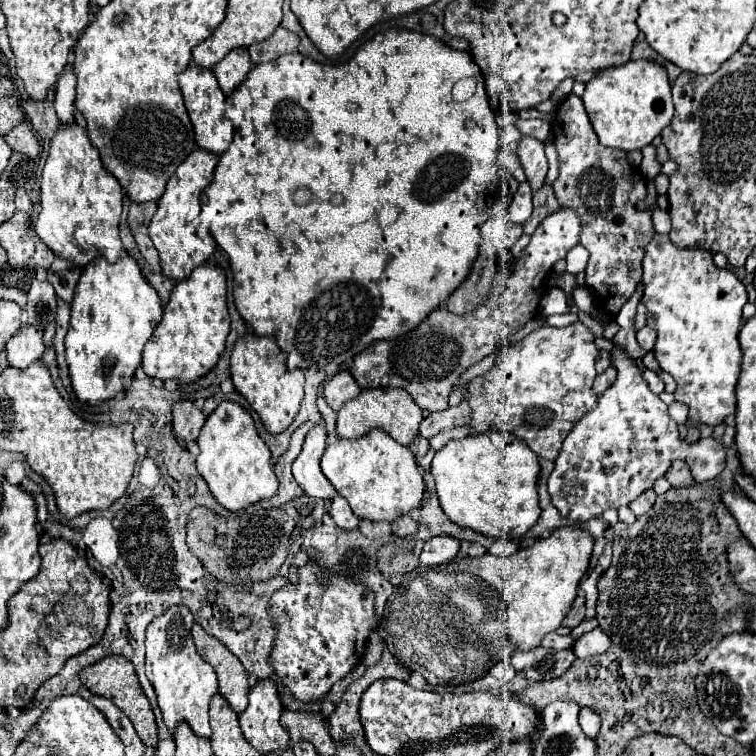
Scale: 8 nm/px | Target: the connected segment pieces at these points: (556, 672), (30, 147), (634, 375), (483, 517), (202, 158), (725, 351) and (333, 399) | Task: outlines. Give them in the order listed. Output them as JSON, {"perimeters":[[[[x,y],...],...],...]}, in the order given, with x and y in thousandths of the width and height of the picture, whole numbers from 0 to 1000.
{"perimeters":[[[[710,856],[700,864],[679,864],[676,880],[684,890],[689,890],[700,901],[724,901],[742,896],[755,877],[761,874],[761,864],[755,858],[734,861]]],[[[28,163],[20,171],[15,171],[7,179],[7,187],[22,202],[30,202],[36,208],[49,208],[52,205],[52,187],[49,187],[44,171],[36,163]]],[[[811,454],[806,475],[816,488],[816,501],[745,583],[734,620],[724,634],[729,665],[742,684],[766,692],[795,684],[803,673],[832,671],[885,623],[893,607],[903,607],[922,636],[940,636],[959,620],[959,591],[951,583],[927,581],[925,589],[911,589],[898,581],[882,536],[858,515],[843,480],[819,456]]],[[[644,570],[639,575],[620,575],[612,581],[597,581],[583,597],[575,599],[570,612],[570,628],[575,631],[575,647],[589,681],[607,697],[626,700],[636,708],[652,713],[684,713],[697,705],[713,687],[713,657],[710,657],[710,631],[713,607],[689,583],[673,583],[665,578],[671,573]]],[[[258,197],[221,239],[218,255],[210,263],[208,282],[197,295],[197,313],[205,329],[210,332],[213,361],[229,372],[247,369],[253,358],[269,351],[284,332],[282,311],[263,292],[263,261],[269,250],[282,239],[282,226],[287,213],[290,213],[287,205],[274,202],[269,197]]],[[[866,308],[864,319],[858,321],[858,329],[853,335],[853,345],[851,345],[851,372],[853,372],[853,385],[851,385],[851,401],[856,403],[856,430],[869,435],[869,451],[866,451],[866,475],[872,478],[874,488],[888,493],[890,501],[896,504],[896,515],[893,515],[893,530],[903,533],[911,538],[911,549],[909,549],[909,557],[914,562],[925,562],[925,560],[933,560],[938,565],[946,565],[951,560],[959,557],[959,552],[970,549],[972,546],[972,507],[975,507],[975,499],[978,499],[978,491],[980,491],[980,459],[978,459],[978,451],[975,451],[975,443],[978,443],[978,435],[980,435],[980,427],[983,427],[983,419],[980,419],[980,409],[983,403],[988,401],[988,385],[985,385],[985,377],[972,366],[972,361],[967,361],[964,356],[951,356],[946,353],[943,348],[943,335],[933,335],[930,329],[896,329],[888,324],[885,313],[882,311],[872,311]]],[[[448,491],[427,512],[427,525],[430,525],[433,536],[443,544],[448,544],[459,530],[470,528],[472,520],[478,520],[478,512],[470,509],[467,496],[462,491]]]]}

